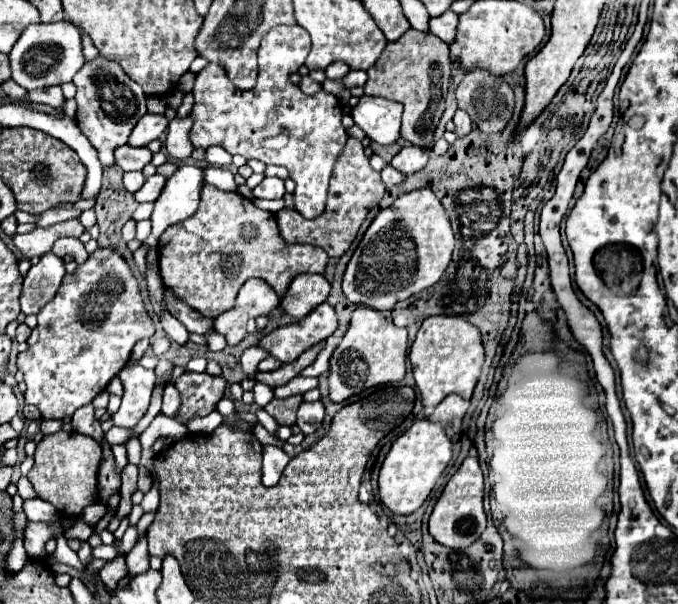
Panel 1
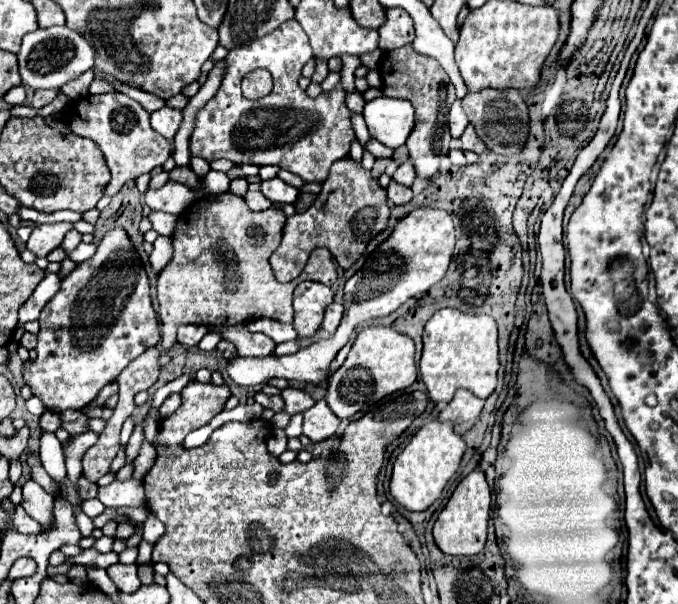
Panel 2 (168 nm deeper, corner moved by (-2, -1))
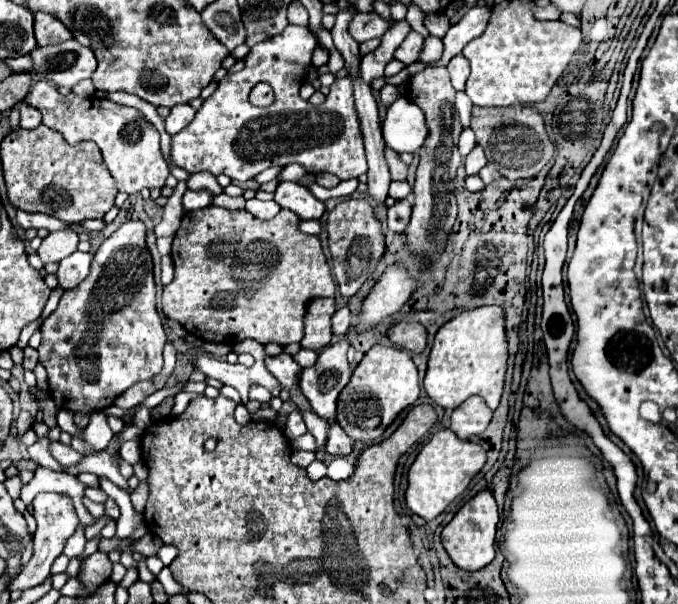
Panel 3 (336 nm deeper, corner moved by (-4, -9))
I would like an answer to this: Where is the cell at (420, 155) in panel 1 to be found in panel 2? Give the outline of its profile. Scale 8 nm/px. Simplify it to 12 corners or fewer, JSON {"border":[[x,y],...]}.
{"border":[[410,162],[400,164],[392,180],[412,186],[416,170]]}

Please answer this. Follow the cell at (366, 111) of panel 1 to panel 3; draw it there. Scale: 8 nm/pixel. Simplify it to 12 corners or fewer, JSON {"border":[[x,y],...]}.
{"border":[[400,96],[386,110],[382,138],[398,154],[426,140],[422,110]]}

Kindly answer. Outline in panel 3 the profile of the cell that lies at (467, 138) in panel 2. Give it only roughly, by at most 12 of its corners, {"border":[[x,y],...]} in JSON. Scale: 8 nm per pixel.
{"border":[[476,146],[466,158],[466,174],[478,174],[486,156]]}

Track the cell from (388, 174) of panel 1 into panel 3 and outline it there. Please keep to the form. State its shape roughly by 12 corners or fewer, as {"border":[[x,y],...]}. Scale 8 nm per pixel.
{"border":[[400,200],[388,208],[388,228],[404,232],[412,206]]}

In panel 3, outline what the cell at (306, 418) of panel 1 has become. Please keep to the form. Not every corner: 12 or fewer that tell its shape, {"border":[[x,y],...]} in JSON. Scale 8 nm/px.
{"border":[[336,424],[328,426],[324,450],[334,456],[352,452],[352,438]]}

